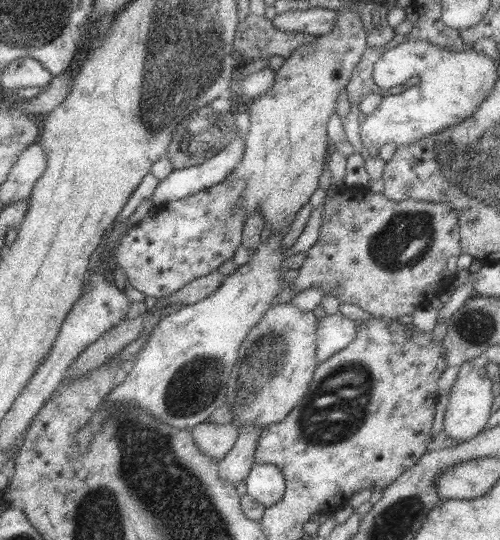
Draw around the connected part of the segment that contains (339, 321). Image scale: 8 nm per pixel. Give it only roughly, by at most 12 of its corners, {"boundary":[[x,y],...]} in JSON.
{"boundary":[[340,312],[319,319],[316,361],[356,338],[357,323]]}

